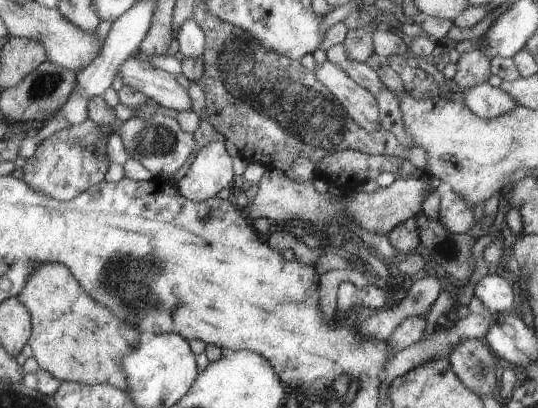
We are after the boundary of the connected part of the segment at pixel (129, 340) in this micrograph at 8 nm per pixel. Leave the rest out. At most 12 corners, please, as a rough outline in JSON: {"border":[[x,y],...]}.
{"border":[[63,264],[16,297],[28,344],[62,382],[124,391],[139,332],[89,298]]}

